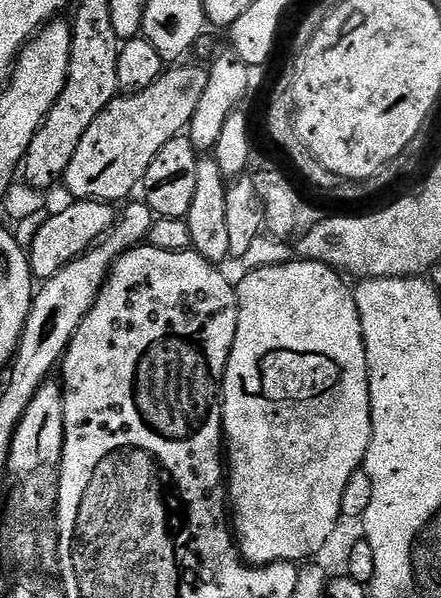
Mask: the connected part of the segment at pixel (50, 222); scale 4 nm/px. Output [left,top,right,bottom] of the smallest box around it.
[28,201,116,282]

